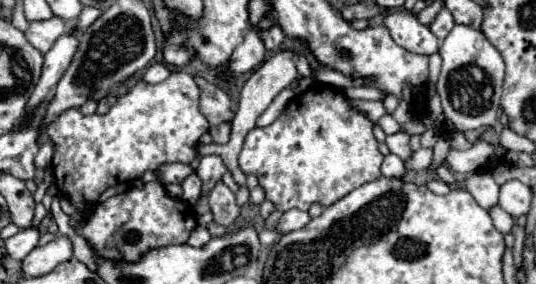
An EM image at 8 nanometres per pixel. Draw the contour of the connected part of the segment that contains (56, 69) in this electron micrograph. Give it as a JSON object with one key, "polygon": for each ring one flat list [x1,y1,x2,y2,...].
{"polygon":[[65,34,45,54,41,78,39,78,39,82,37,82,37,86,35,86,29,102,27,102,27,108,25,108,23,116,27,116,27,112,35,112,35,108,39,108,39,104,43,104,43,100,47,100,47,96,57,86,59,78,63,76,63,72,71,64,71,58,73,58,73,54,77,50,77,44,79,44,77,34]]}

